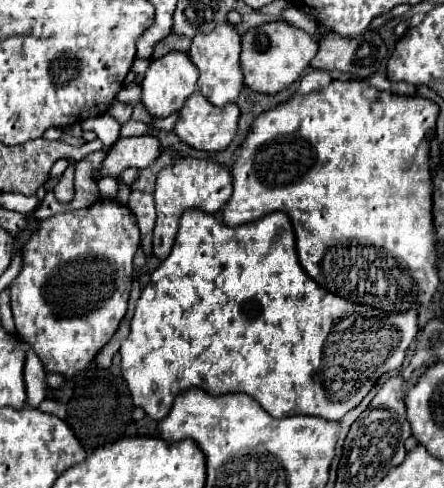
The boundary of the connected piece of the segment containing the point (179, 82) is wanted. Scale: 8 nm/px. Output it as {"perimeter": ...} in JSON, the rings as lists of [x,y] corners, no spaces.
{"perimeter":[[[171,50],[163,58],[151,62],[151,66],[143,78],[143,104],[153,116],[165,118],[171,112],[181,110],[183,102],[197,90],[197,80],[199,80],[199,70],[189,60],[189,56],[185,52]]]}

